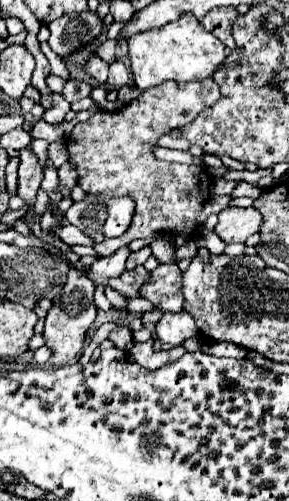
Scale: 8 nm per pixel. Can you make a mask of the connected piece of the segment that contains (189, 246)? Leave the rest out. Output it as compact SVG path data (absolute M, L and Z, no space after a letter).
M190 240L185 246L177 248L177 254L175 254L175 260L183 260L183 258L193 258L197 254L198 246L194 240Z

